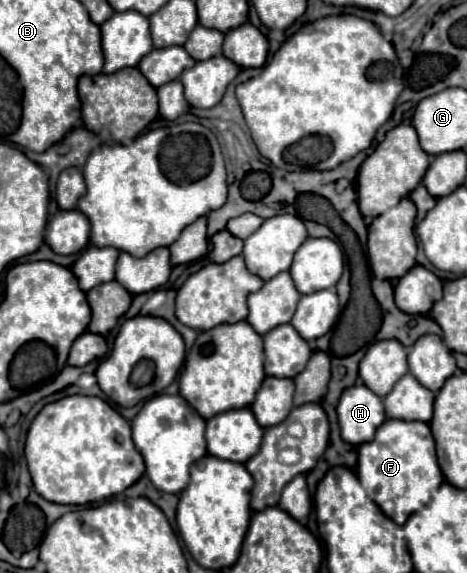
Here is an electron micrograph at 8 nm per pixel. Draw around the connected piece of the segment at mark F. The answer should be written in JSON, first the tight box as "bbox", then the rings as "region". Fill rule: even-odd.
{"bbox":[356,420,446,524],"region":[[[386,420],[376,430],[372,442],[360,444],[356,476],[370,498],[396,524],[404,524],[410,514],[422,510],[422,506],[432,498],[432,492],[446,482],[436,464],[434,440],[428,424],[406,420]]]}

